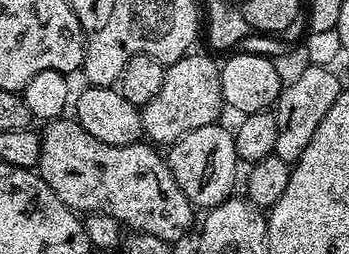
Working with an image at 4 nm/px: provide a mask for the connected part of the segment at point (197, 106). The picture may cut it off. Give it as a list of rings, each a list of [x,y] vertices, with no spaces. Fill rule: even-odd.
[[[186,54],[178,61],[165,66],[162,89],[158,89],[154,101],[147,103],[141,110],[144,135],[153,144],[176,143],[182,137],[186,137],[186,133],[194,133],[194,129],[202,129],[202,125],[217,122],[221,118],[220,110],[225,110],[220,63],[212,60],[211,54],[208,54],[209,56],[196,54]]]

